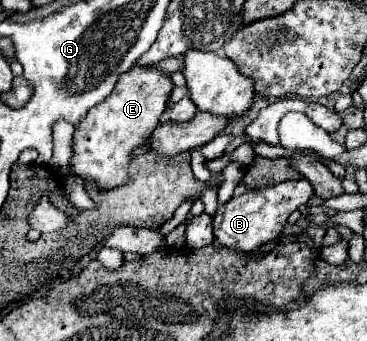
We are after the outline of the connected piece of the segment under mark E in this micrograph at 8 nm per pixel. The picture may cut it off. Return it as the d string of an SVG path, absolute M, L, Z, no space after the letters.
M149 66L125 72L117 80L113 92L103 102L93 106L75 126L69 158L73 174L89 178L101 192L123 186L129 180L127 174L133 150L143 146L149 140L151 132L157 128L159 116L167 108L171 88L173 84L167 72L159 72Z

